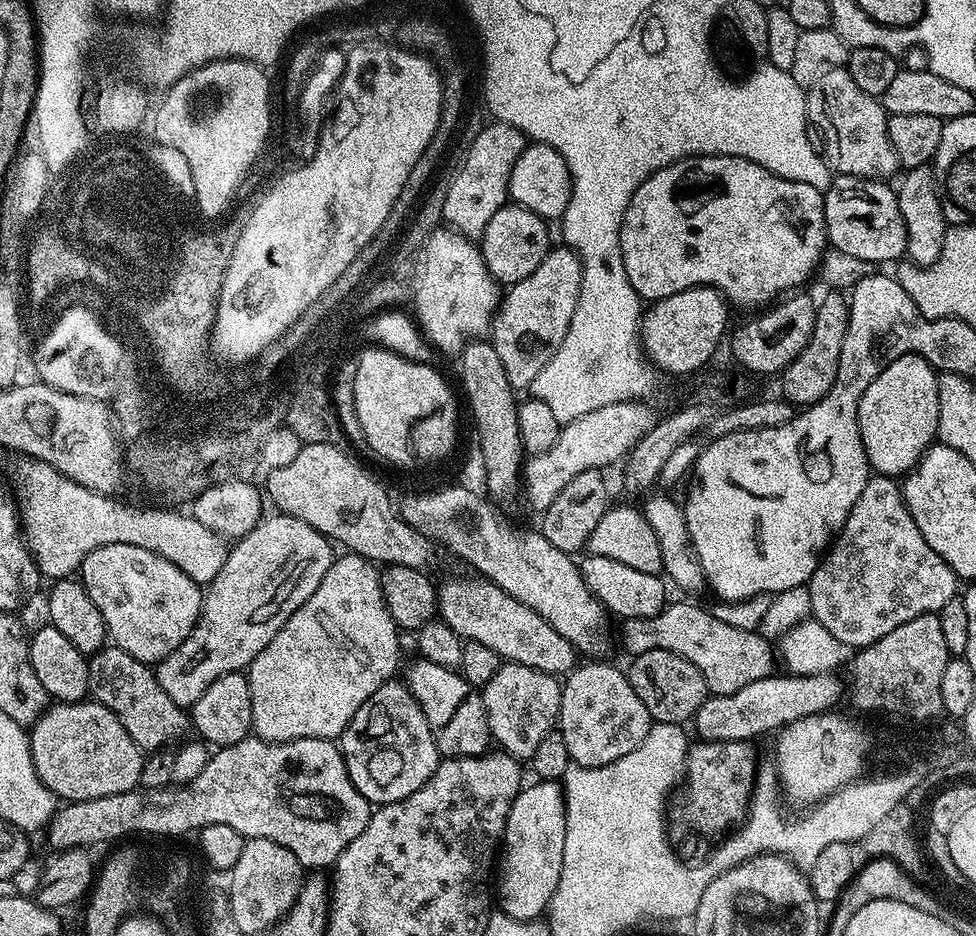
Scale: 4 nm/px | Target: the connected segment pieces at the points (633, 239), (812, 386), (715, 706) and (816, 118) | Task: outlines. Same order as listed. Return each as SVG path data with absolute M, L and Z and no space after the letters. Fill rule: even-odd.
M686 156L658 170L650 178L646 178L646 182L642 182L642 186L638 186L638 190L630 198L628 208L624 211L624 221L620 231L622 262L626 266L626 278L630 278L630 286L634 286L634 290L645 301L666 299L668 295L678 294L687 288L710 287L716 288L733 309L764 310L781 294L788 294L799 289L801 287L799 284L806 283L819 269L827 244L828 231L826 230L826 218L822 214L821 189L806 188L802 182L783 180L780 176L767 172L754 161L743 160L740 156Z
M828 290L824 293L826 293L825 296L819 298L816 305L814 328L809 341L779 373L779 395L793 406L817 404L822 398L826 398L826 394L830 394L830 386L834 386L838 374L840 347L848 325L848 302L839 291Z
M823 672L813 676L793 676L791 674L773 674L734 694L721 696L709 695L703 706L696 711L697 737L700 740L747 740L755 741L755 736L764 736L767 732L779 733L789 724L804 720L808 716L820 716L837 707L840 695L846 688L832 672Z
M837 66L822 74L822 78L807 89L806 96L811 127L815 131L817 128L824 139L822 155L833 173L883 181L897 175L900 163L890 142L889 115L877 97L866 94L866 90L854 82L847 67Z

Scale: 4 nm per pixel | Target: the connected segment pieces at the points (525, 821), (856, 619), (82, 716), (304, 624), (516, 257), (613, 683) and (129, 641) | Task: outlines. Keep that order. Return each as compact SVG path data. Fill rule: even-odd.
M537 779L536 784L521 787L520 793L514 798L514 802L510 806L510 814L506 818L506 826L504 827L504 839L502 841L502 851L498 856L498 880L500 876L500 896L498 892L498 908L499 911L505 912L510 918L518 918L519 920L540 920L548 911L548 903L554 898L554 894L558 890L558 878L562 874L562 850L566 846L566 806L564 805L564 790L557 781Z
M879 474L869 475L866 486L862 486L862 494L858 494L858 502L850 510L846 522L834 537L834 543L825 551L819 566L808 579L806 585L812 603L811 615L834 638L846 642L854 650L878 642L882 634L890 634L902 622L910 622L910 618L918 618L918 614L937 614L946 606L946 602L957 599L958 577L948 565L922 538L922 530L914 522L910 510L904 501L901 485L891 476Z
M91 698L74 704L53 703L42 713L39 720L31 725L30 743L34 770L38 778L61 801L106 798L110 794L126 794L140 788L145 753L136 745L134 738L126 734L122 722L118 722L116 715Z
M340 555L333 559L322 582L318 582L318 590L290 614L275 638L246 669L252 703L252 732L270 744L298 738L335 741L344 733L354 714L358 714L362 702L366 702L378 686L397 675L402 632L394 618L390 618L390 610L384 601L381 569L365 556Z
M511 202L500 208L498 214L494 214L494 218L490 218L483 236L478 241L478 247L497 284L501 286L517 284L522 282L522 278L538 270L538 266L550 251L548 228L549 225L538 214Z
M604 662L584 663L563 677L558 730L562 734L562 742L566 742L566 750L570 750L572 763L587 768L601 768L610 762L618 762L622 754L630 754L630 750L637 748L642 738L646 738L654 721L646 706L642 706L642 698L634 694L634 686L630 686L628 673L623 667L615 668L612 664L600 664Z
M111 544L86 554L78 580L104 619L111 643L149 666L178 650L200 616L201 585L142 546Z

